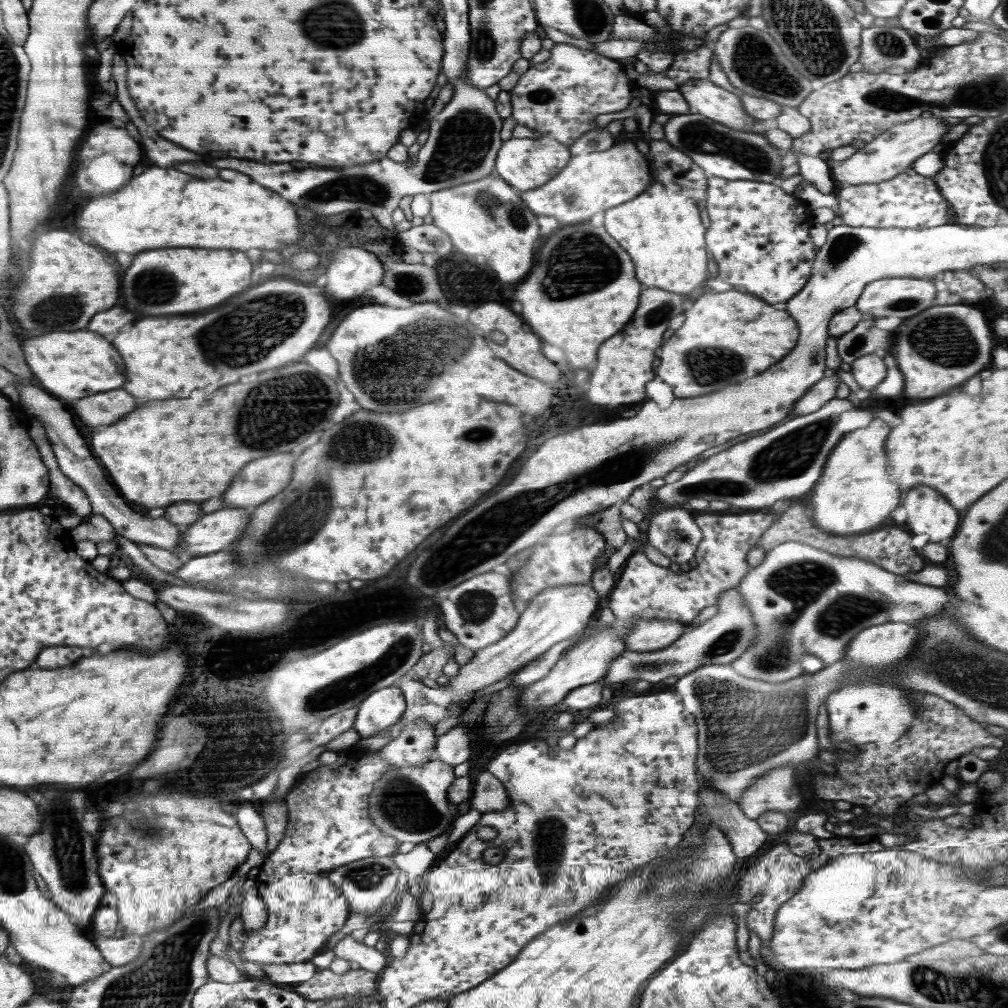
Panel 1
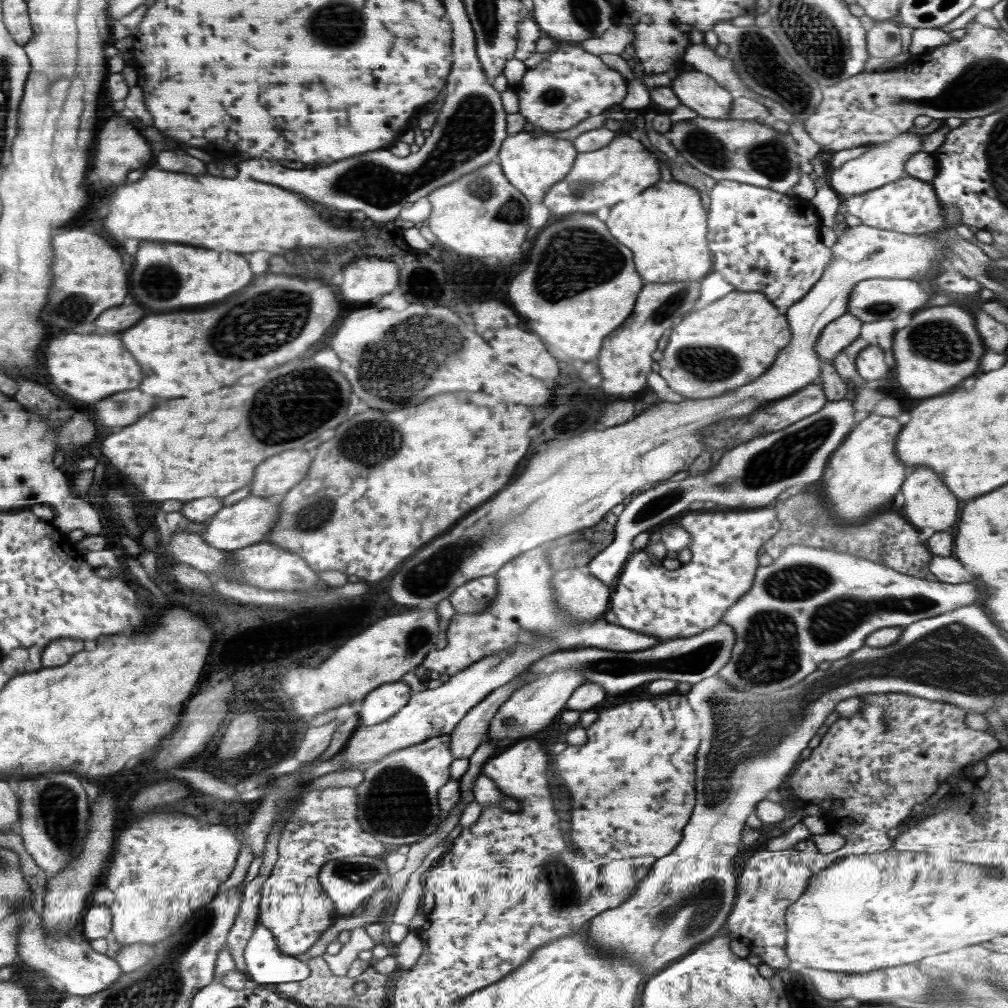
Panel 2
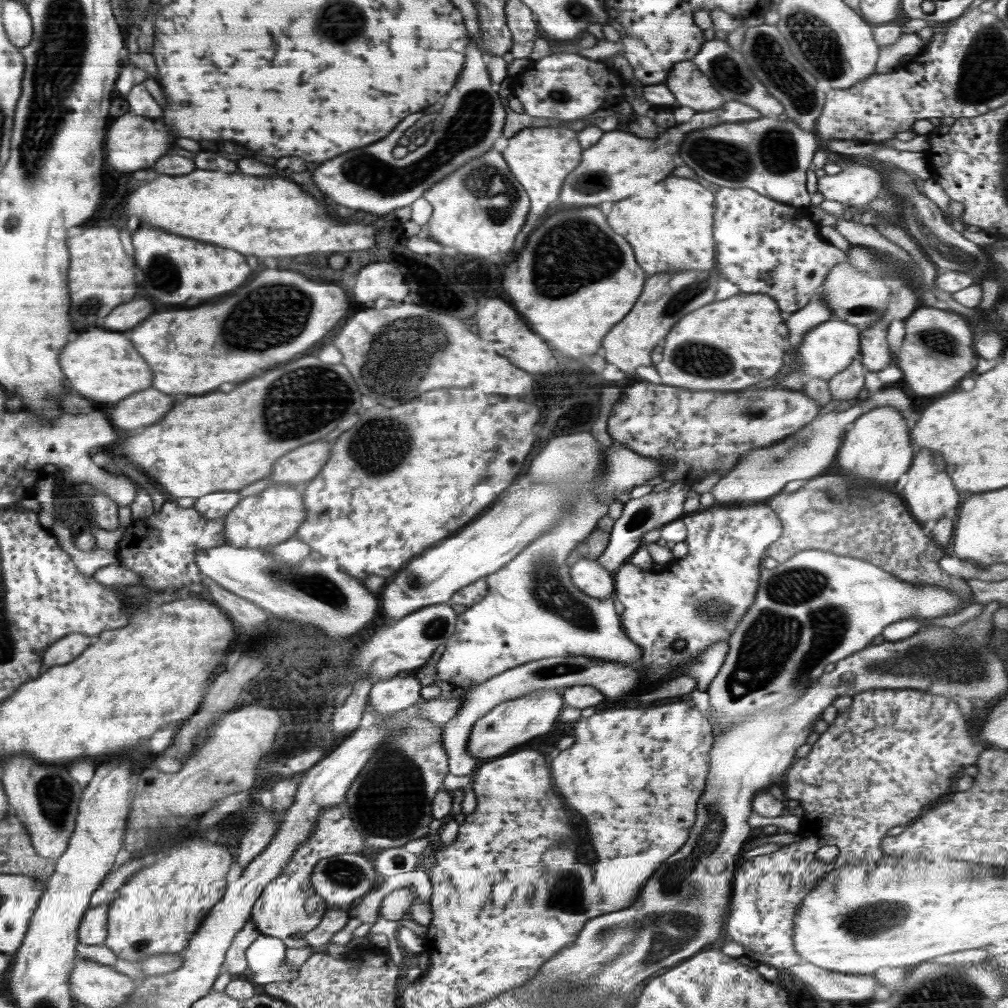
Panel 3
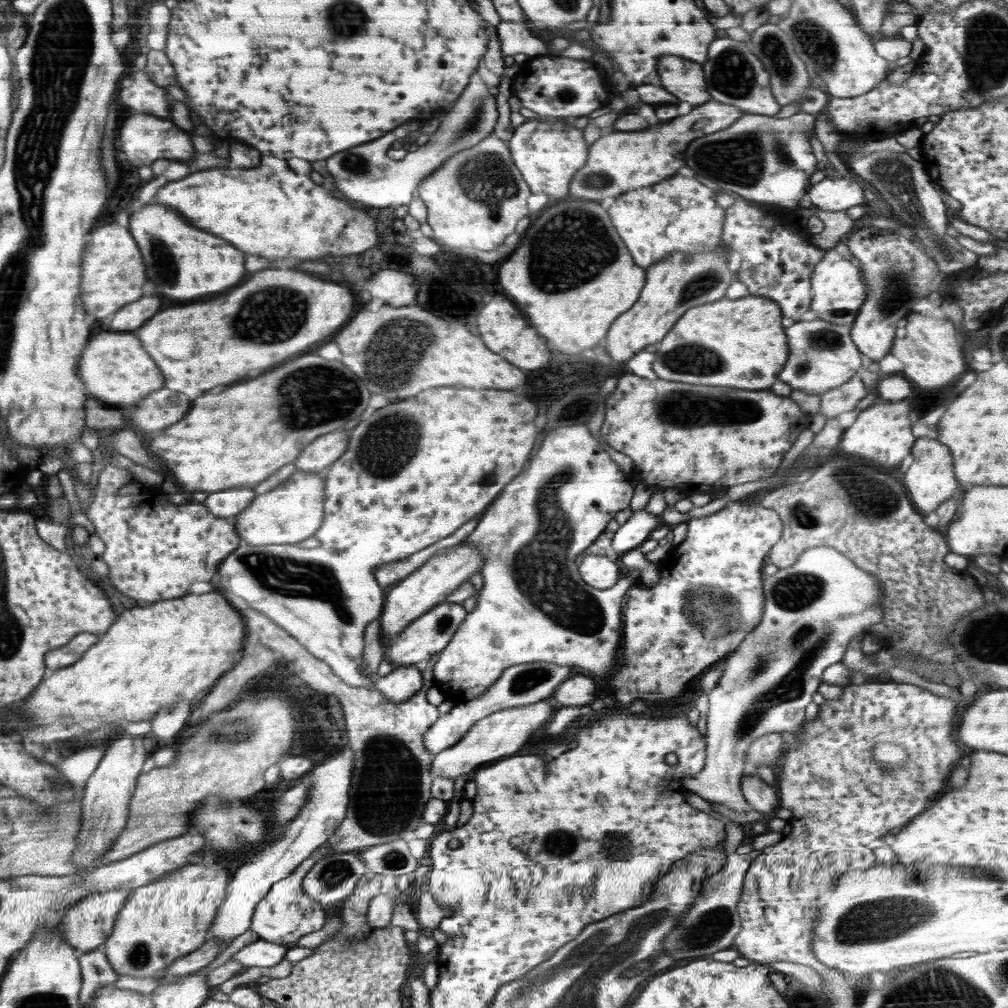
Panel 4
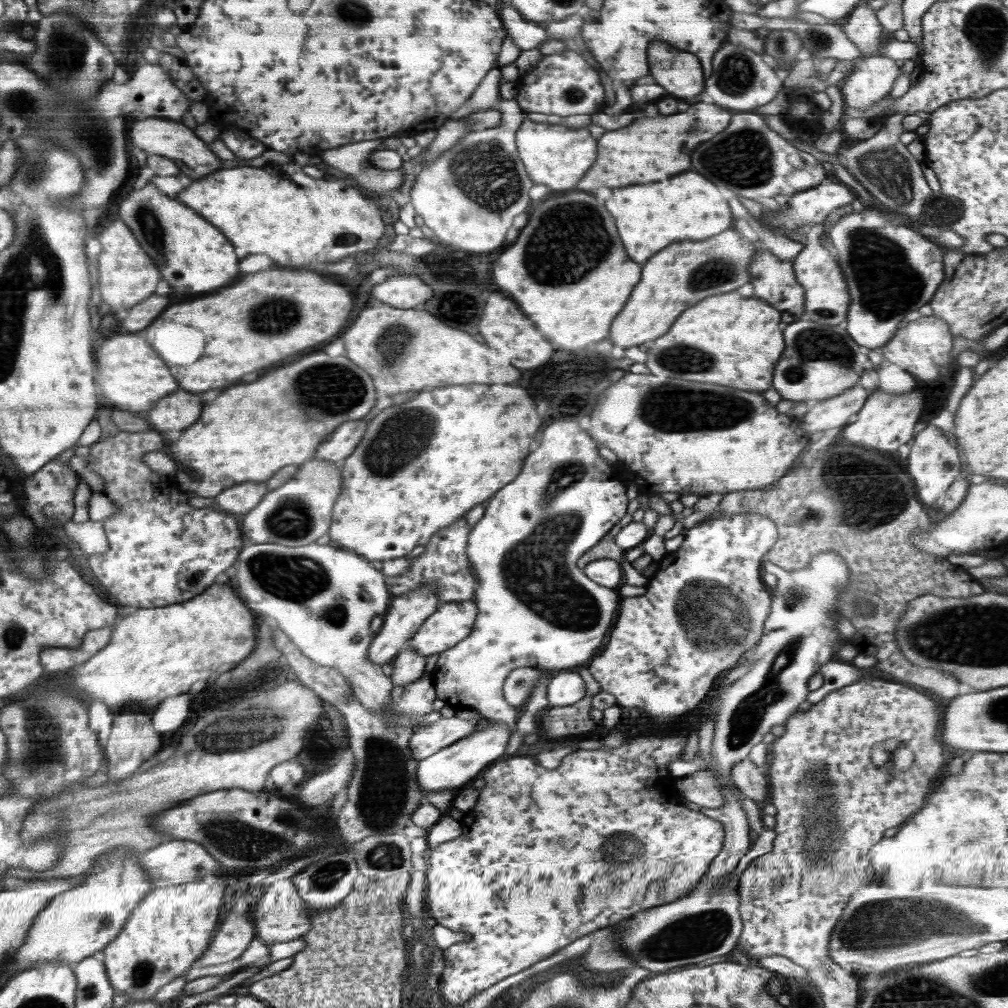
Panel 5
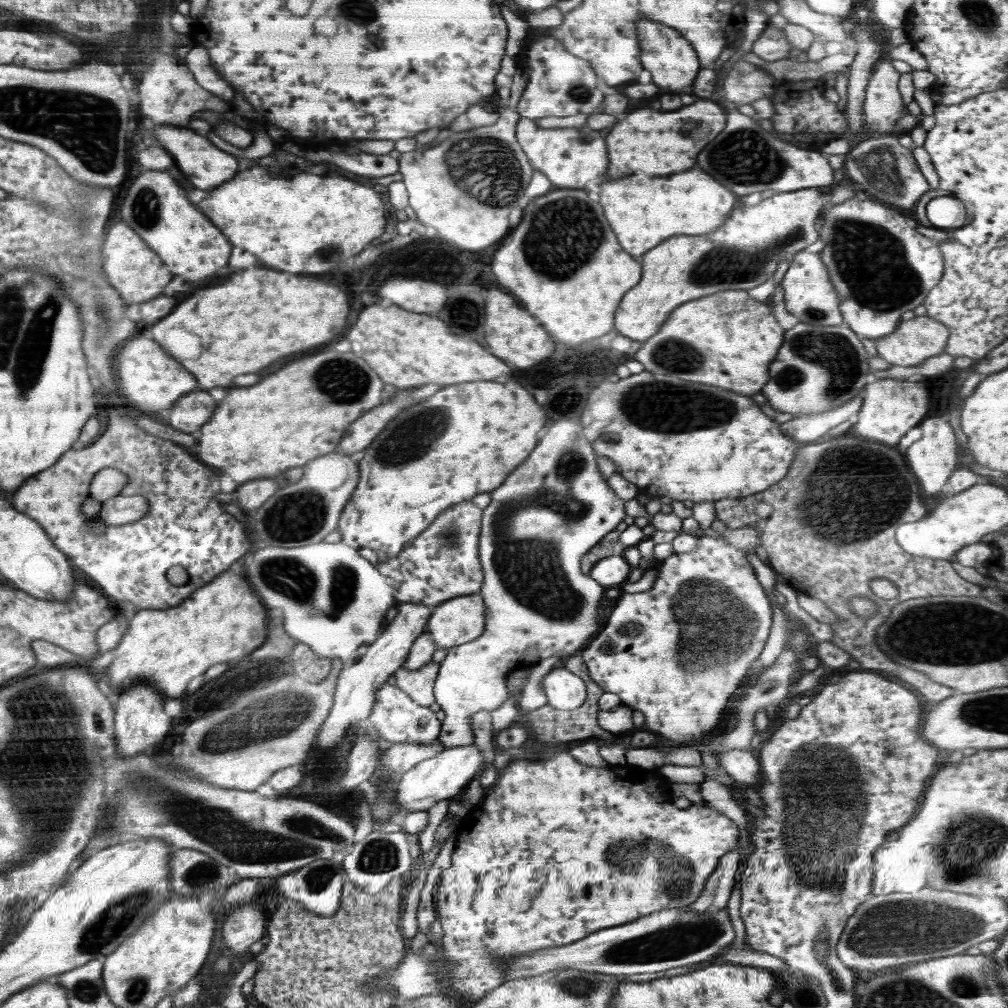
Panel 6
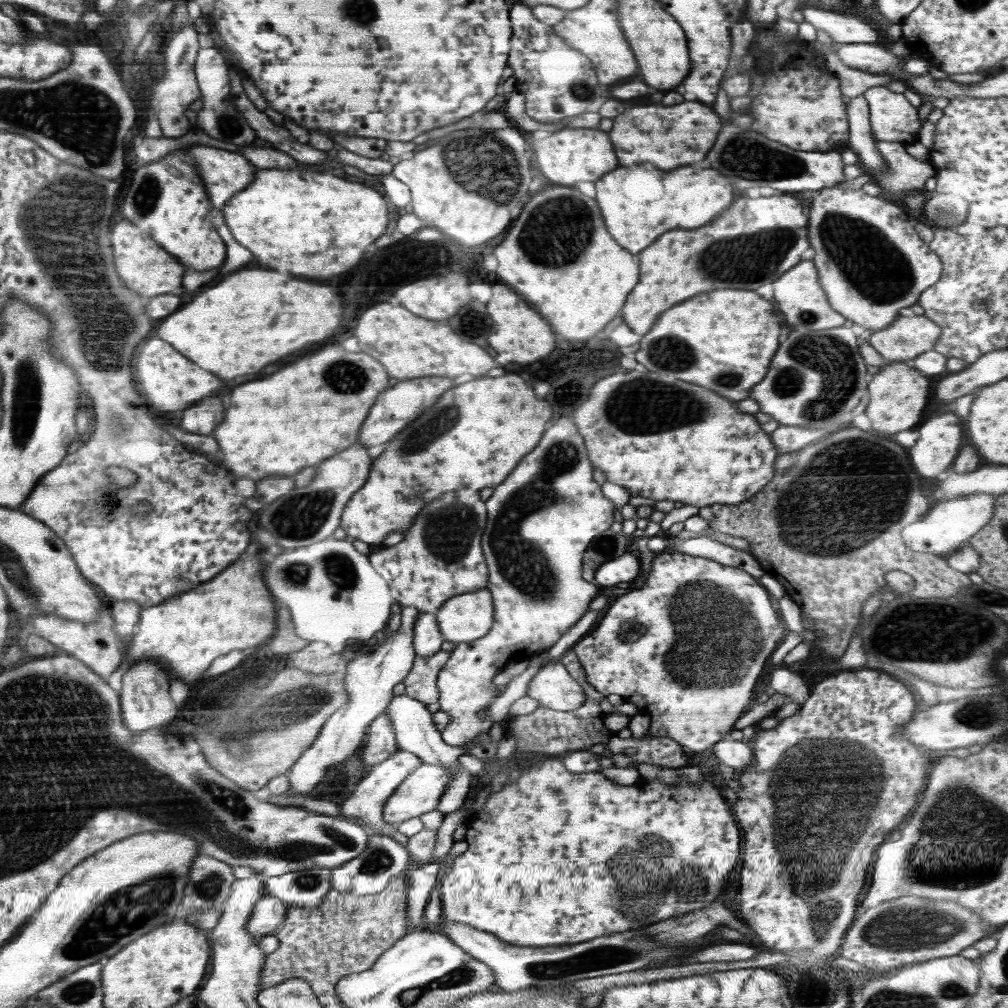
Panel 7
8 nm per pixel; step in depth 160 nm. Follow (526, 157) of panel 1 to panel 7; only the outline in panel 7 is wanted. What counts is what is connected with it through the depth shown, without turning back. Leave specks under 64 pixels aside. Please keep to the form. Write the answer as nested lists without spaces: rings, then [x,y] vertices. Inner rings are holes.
[[[563,128],[554,136],[548,136],[544,140],[527,140],[530,148],[535,151],[535,162],[539,171],[554,184],[566,184],[574,186],[576,182],[596,182],[606,172],[614,170],[618,166],[618,158],[614,154],[612,142],[608,140],[608,134],[602,130]]]

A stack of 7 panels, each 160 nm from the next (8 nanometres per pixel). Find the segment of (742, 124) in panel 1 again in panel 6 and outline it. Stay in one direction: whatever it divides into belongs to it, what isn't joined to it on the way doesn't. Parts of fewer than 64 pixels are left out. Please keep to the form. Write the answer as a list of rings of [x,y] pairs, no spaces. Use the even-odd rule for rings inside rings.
[[[648,17],[637,20],[637,39],[641,50],[641,62],[646,70],[652,72],[652,82],[662,90],[682,90],[690,86],[700,70],[698,57],[694,47],[671,26],[654,22]]]

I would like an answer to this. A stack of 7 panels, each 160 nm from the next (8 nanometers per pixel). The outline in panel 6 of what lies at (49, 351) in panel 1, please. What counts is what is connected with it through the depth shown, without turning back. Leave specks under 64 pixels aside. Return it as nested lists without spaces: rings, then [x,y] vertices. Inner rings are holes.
[[[144,336],[128,340],[115,362],[119,392],[125,400],[136,406],[138,412],[168,410],[180,396],[196,390],[198,386],[194,376],[186,368],[182,368],[172,356],[168,356],[154,340]]]

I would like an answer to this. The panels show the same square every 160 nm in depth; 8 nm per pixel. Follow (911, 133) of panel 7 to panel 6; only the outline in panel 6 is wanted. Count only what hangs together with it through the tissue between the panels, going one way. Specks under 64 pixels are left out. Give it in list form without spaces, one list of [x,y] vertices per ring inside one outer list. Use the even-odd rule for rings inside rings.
[[[882,60],[872,69],[872,77],[864,90],[864,122],[871,127],[874,136],[890,135],[895,132],[898,118],[906,116],[909,111],[904,107],[898,84],[900,72],[896,71],[892,63]]]

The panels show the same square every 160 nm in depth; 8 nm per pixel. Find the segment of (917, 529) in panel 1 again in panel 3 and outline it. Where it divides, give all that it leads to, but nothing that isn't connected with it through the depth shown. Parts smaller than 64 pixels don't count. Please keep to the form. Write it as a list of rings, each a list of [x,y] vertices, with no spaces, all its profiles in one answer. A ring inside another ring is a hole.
[[[920,450],[913,456],[910,468],[905,473],[908,480],[902,490],[902,496],[904,496],[904,502],[908,498],[906,504],[910,508],[909,512],[912,512],[912,516],[916,516],[921,524],[929,520],[937,521],[944,515],[953,515],[954,510],[960,506],[960,496],[958,496],[960,491],[954,488],[952,480],[948,478],[946,466],[940,454],[936,456],[932,454],[932,450]]]

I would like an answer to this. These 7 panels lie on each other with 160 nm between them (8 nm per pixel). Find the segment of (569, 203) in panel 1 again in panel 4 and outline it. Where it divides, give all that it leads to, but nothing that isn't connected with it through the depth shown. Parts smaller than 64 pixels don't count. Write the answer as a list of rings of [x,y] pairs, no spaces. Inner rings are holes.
[[[710,100],[704,106],[694,108],[690,114],[678,116],[666,124],[650,126],[640,132],[612,132],[608,136],[602,136],[600,140],[590,145],[588,160],[572,177],[569,192],[578,199],[598,201],[606,196],[616,198],[628,190],[636,190],[636,188],[662,182],[674,176],[676,170],[686,166],[684,152],[692,140],[729,128],[744,113],[748,112]],[[612,178],[614,178],[614,184],[612,184]]]

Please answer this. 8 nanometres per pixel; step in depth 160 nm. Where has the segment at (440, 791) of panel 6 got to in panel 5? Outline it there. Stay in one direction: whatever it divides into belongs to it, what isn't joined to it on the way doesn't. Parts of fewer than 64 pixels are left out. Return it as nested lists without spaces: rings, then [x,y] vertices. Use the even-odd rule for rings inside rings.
[[[493,720],[492,725],[453,742],[445,749],[439,750],[428,758],[419,761],[417,766],[416,780],[423,790],[424,796],[437,790],[455,790],[469,785],[476,777],[480,777],[490,765],[506,757],[506,745],[512,734],[506,722]]]

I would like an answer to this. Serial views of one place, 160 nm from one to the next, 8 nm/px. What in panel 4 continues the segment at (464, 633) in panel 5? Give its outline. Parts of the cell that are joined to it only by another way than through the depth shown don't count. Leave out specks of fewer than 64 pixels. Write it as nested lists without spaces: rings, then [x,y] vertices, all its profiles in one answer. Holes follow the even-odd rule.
[[[444,602],[436,605],[434,609],[412,621],[398,636],[389,640],[385,646],[384,658],[394,666],[423,665],[433,654],[448,646],[454,633],[466,619],[466,614],[463,606],[456,603]]]

